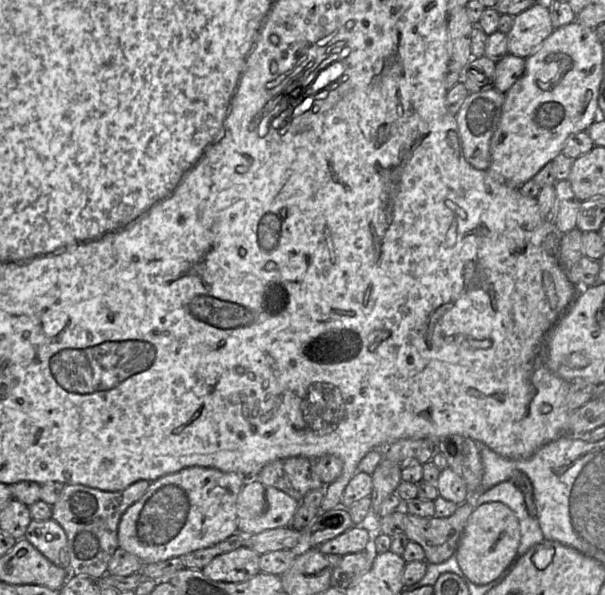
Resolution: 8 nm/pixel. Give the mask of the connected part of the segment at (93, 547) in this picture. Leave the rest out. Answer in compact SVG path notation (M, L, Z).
M139 480L127 488L108 492L79 484L65 485L61 496L52 505L52 519L65 531L69 557L69 576L101 578L107 574L108 563L118 548L118 525L124 512L138 501L150 485Z

